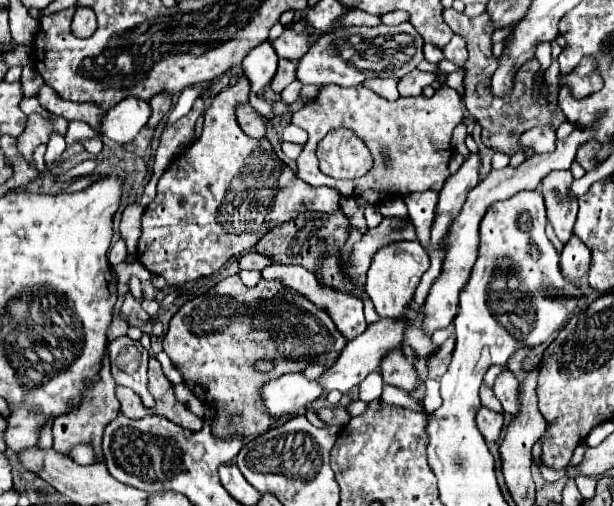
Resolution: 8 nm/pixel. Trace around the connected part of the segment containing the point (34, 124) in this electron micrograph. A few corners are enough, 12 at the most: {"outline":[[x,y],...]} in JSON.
{"outline":[[28,117],[18,137],[18,151],[32,163],[32,151],[48,143],[52,131],[64,135],[68,121]]}

